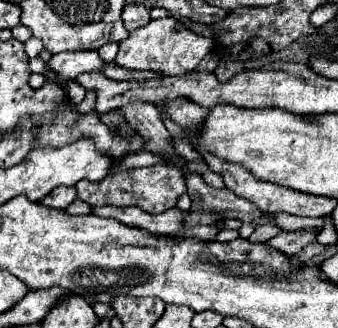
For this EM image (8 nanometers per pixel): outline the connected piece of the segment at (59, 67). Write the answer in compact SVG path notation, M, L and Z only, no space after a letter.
M84 50L84 52L60 52L52 56L46 62L46 66L56 74L56 84L64 86L82 72L98 72L104 66L104 62L100 60L98 52Z

